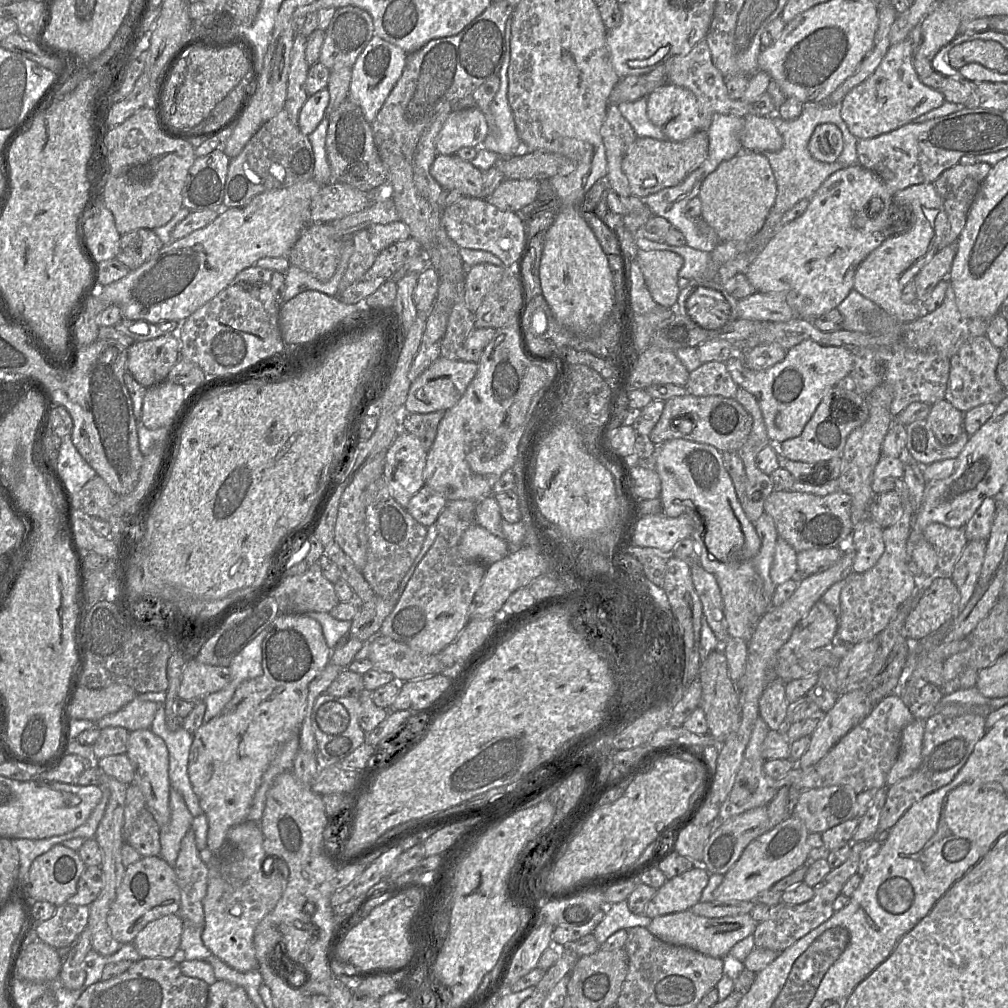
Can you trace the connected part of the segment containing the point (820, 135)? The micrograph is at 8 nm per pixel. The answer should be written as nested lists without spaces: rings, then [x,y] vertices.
[[[832,123],[816,126],[809,140],[808,149],[818,161],[836,162],[843,151],[844,141],[841,130]]]

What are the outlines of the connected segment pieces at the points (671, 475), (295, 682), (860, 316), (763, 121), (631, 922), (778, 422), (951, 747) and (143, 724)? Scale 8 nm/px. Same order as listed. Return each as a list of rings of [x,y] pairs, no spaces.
[[[676,438],[664,442],[661,445],[657,445],[655,448],[655,470],[659,475],[661,481],[661,493],[660,500],[662,503],[662,512],[668,517],[678,517],[682,514],[688,514],[692,517],[694,521],[694,531],[691,535],[691,538],[695,541],[695,549],[699,557],[699,564],[709,573],[713,574],[717,580],[717,583],[720,587],[721,596],[723,599],[723,612],[724,617],[727,623],[727,631],[729,635],[733,638],[742,638],[749,641],[754,628],[759,621],[759,619],[770,609],[771,601],[765,599],[763,595],[763,581],[758,574],[754,566],[754,558],[758,555],[761,548],[760,538],[755,530],[754,523],[749,520],[745,514],[741,503],[736,495],[733,481],[724,467],[722,452],[712,445],[694,442],[682,438]]]
[[[279,614],[264,629],[265,637],[262,641],[262,675],[242,682],[235,690],[233,697],[223,708],[221,713],[212,718],[207,724],[202,725],[193,733],[193,742],[190,748],[188,774],[192,784],[193,791],[198,797],[200,807],[208,820],[207,848],[213,854],[220,854],[226,845],[226,837],[229,829],[234,825],[242,823],[248,819],[249,810],[258,786],[262,780],[262,776],[267,770],[272,760],[278,754],[280,748],[293,736],[299,735],[301,725],[305,717],[307,708],[308,687],[310,682],[319,675],[330,662],[332,649],[327,645],[322,632],[322,627],[318,621],[305,614]]]
[[[852,289],[837,307],[843,316],[843,329],[868,332],[864,323],[864,315],[876,308],[878,305]]]
[[[750,113],[743,120],[740,141],[745,151],[774,152],[782,148],[783,138],[774,124],[773,116],[764,117]]]
[[[625,900],[606,906],[605,917],[592,934],[598,942],[603,944],[612,934],[620,929],[628,930],[632,927],[647,928],[651,921],[652,919],[645,914],[632,913]]]
[[[804,340],[788,349],[781,362],[765,370],[754,371],[748,368],[745,362],[739,360],[739,349],[734,346],[734,352],[726,360],[725,365],[734,382],[755,396],[760,405],[770,441],[780,444],[802,433],[826,393],[851,372],[853,368],[852,350],[846,347],[824,346],[812,340]]]
[[[935,713],[925,720],[921,764],[910,776],[887,788],[886,801],[878,824],[877,839],[884,837],[885,832],[891,829],[913,804],[949,784],[985,733],[985,718],[977,714],[949,717]]]
[[[137,696],[117,712],[101,718],[96,722],[96,726],[100,729],[123,727],[129,731],[151,729],[159,705],[152,701],[142,700]]]

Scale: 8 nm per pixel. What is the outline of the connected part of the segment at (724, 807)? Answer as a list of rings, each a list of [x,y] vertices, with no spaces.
[[[758,716],[755,721],[751,737],[745,749],[741,766],[736,774],[732,789],[727,799],[720,804],[718,818],[727,821],[750,809],[766,806],[776,795],[775,780],[769,778],[763,771],[765,760],[761,754],[762,743],[771,731],[765,721]]]

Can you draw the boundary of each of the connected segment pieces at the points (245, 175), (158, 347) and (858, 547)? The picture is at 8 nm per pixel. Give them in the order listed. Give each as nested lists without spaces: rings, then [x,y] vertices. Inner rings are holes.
[[[283,108],[257,131],[237,157],[230,159],[223,205],[225,208],[245,207],[263,192],[286,188],[311,180],[313,176],[314,154],[308,135],[292,123]]]
[[[177,335],[135,341],[128,348],[127,371],[139,384],[149,388],[167,380],[167,375],[180,358]]]
[[[868,516],[854,527],[850,544],[855,550],[853,572],[868,571],[884,552],[883,528]]]

